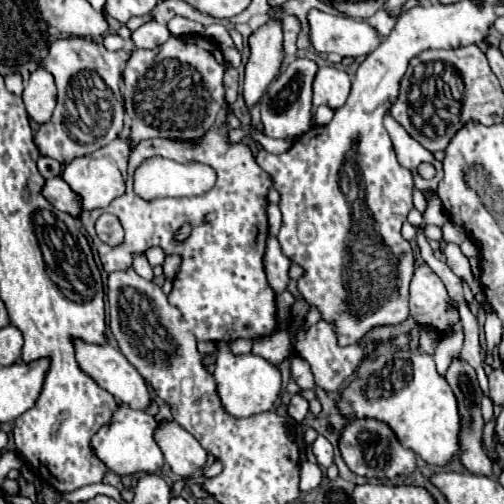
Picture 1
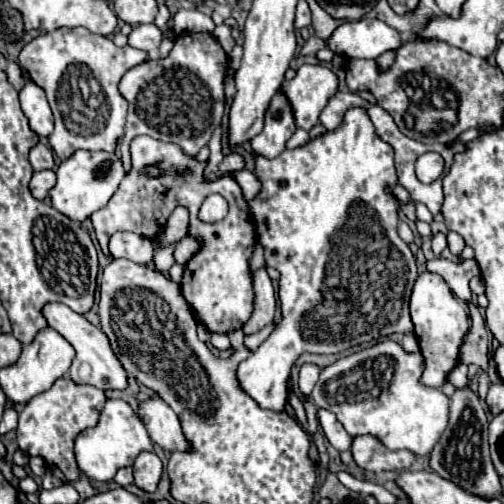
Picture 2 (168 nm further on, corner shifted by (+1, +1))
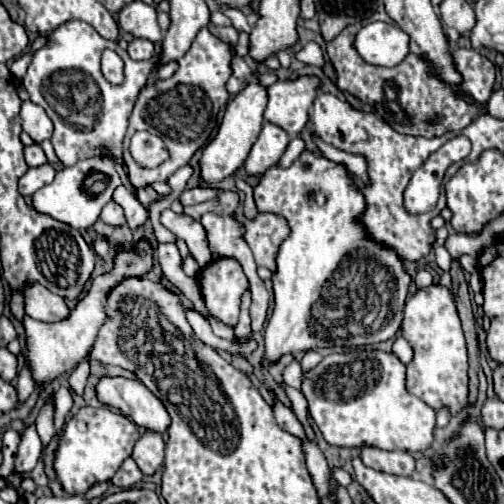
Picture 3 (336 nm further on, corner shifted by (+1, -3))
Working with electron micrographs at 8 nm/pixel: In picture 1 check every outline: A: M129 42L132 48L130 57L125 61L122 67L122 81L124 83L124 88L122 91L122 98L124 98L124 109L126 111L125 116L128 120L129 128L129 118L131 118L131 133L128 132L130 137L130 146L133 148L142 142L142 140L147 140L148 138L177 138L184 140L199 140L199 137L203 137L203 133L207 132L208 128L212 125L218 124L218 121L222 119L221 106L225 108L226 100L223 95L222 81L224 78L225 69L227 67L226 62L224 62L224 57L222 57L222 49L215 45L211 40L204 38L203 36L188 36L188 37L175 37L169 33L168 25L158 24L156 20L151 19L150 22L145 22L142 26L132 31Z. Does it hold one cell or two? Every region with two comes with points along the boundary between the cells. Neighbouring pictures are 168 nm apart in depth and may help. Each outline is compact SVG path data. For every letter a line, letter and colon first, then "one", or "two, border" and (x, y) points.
A: two, border (172, 35), (163, 43), (153, 48), (133, 47)

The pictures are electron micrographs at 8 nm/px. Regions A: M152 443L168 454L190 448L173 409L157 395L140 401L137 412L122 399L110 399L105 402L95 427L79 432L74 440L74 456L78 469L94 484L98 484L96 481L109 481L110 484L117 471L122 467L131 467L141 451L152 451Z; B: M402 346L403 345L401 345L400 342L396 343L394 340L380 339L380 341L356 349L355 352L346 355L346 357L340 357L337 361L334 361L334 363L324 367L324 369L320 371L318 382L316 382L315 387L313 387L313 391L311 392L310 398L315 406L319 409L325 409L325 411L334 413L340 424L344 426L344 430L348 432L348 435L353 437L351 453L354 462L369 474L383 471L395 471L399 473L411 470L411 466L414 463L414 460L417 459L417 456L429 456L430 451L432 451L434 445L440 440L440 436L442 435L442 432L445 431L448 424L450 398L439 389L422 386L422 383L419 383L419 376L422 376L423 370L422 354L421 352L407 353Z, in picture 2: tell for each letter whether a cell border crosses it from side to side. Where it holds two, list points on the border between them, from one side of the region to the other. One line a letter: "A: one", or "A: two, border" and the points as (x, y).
A: two, border (137, 412), (136, 416), (153, 442)
B: two, border (353, 437), (358, 434), (372, 434), (383, 446), (391, 450), (406, 449), (416, 456)

